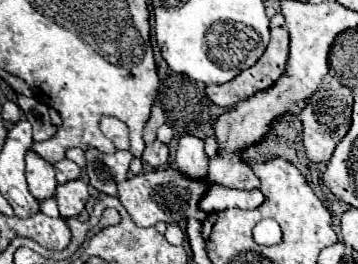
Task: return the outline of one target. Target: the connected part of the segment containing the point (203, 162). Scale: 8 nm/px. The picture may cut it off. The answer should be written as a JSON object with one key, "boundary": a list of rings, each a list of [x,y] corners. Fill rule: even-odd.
{"boundary":[[[182,136],[178,142],[176,166],[190,180],[208,180],[208,156],[204,154],[204,142],[194,136]]]}

